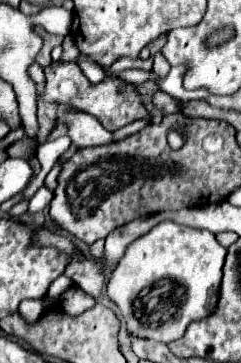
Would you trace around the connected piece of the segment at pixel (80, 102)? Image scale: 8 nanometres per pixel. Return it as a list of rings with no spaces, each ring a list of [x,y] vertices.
[[[52,62],[48,68],[44,68],[44,76],[46,76],[46,88],[44,88],[44,98],[42,98],[44,102],[66,104],[66,106],[72,106],[76,110],[88,112],[88,114],[96,116],[106,130],[118,130],[126,124],[136,122],[136,120],[148,120],[150,118],[148,110],[142,104],[140,94],[136,92],[136,88],[132,84],[118,80],[118,78],[106,76],[102,82],[98,82],[94,86],[82,74],[82,70],[76,66],[76,62],[70,62],[70,64]]]

